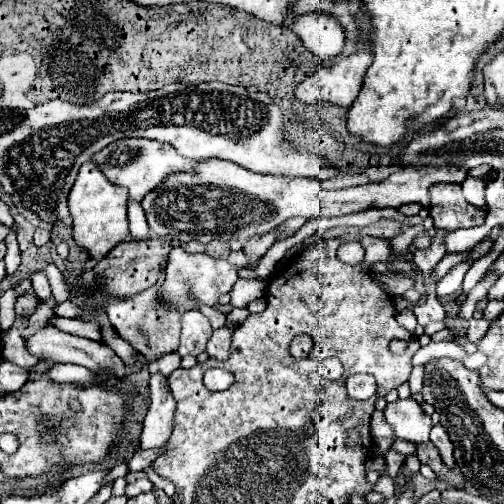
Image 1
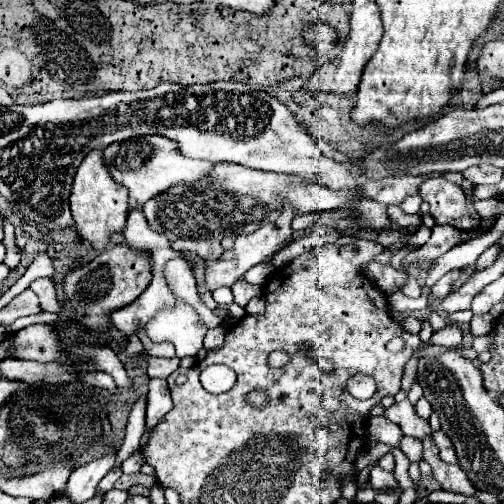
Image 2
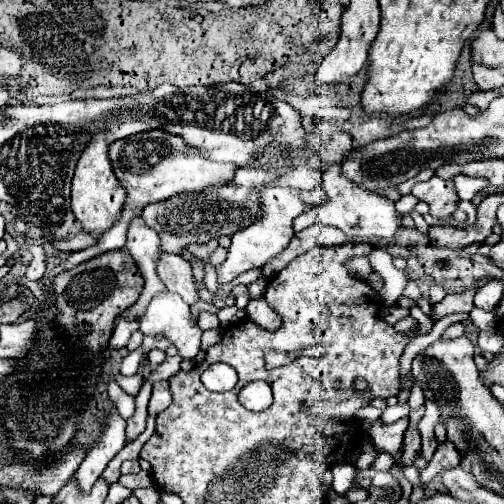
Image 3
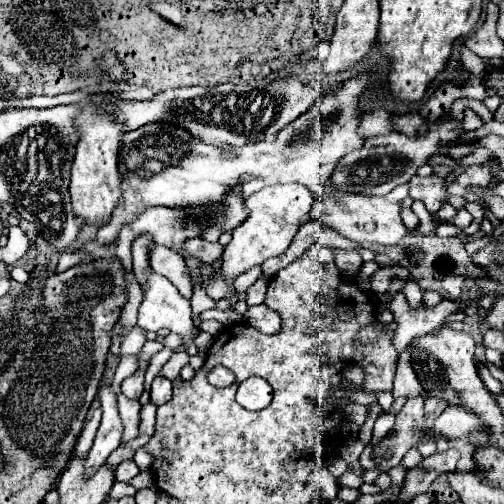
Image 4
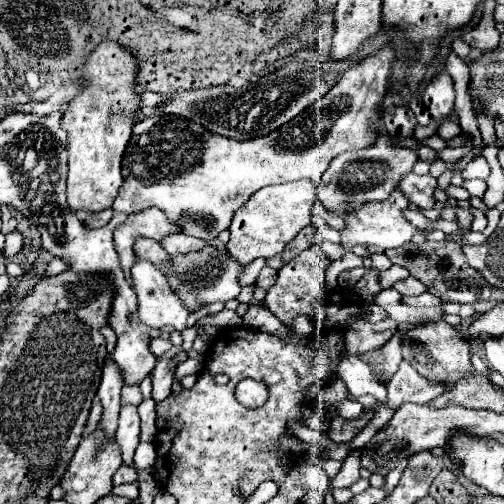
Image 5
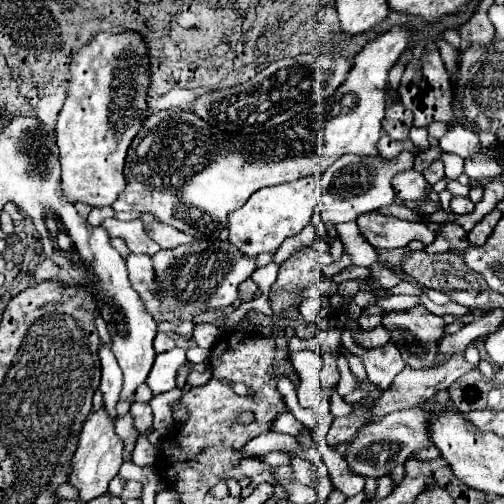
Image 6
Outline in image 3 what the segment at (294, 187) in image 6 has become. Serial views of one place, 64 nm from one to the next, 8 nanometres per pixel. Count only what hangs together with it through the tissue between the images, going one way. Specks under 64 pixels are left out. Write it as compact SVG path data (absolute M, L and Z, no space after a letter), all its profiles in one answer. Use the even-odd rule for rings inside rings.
M270 186L260 194L262 200L262 208L264 208L264 218L260 218L258 222L254 222L252 226L236 232L232 236L232 246L228 250L228 258L216 268L218 272L218 282L220 284L228 284L232 282L236 276L240 276L242 272L250 270L250 268L262 268L270 258L274 258L276 254L280 254L292 240L294 230L292 230L292 222L296 216L300 216L302 212L306 212L306 204L300 200L298 190L296 188L282 188L282 186Z

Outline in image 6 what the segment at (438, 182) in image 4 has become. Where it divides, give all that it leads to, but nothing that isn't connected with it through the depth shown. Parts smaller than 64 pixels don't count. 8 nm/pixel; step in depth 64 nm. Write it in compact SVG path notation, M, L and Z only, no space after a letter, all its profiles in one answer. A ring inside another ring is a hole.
M406 170L394 176L392 180L396 196L404 200L424 200L426 194L430 194L432 184L416 170Z

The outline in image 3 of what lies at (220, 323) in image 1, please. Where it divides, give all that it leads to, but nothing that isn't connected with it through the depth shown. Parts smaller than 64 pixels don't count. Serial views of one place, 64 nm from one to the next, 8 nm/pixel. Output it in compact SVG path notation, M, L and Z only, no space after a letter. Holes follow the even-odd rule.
M164 254L158 262L158 276L168 290L180 294L190 306L196 304L196 286L192 278L192 266L178 254ZM200 312L198 316L198 326L202 330L212 330L212 328L218 328L220 326L220 320L216 314L210 314L210 312Z

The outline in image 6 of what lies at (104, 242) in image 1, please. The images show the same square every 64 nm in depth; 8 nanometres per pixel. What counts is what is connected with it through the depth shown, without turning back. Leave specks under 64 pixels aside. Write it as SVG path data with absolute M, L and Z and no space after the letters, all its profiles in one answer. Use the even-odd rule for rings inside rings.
M138 32L126 34L96 34L94 40L84 46L70 66L70 82L68 96L60 110L56 122L56 140L60 148L62 162L62 192L68 202L88 204L88 206L110 206L118 194L124 190L124 158L130 142L140 132L144 118L148 118L146 110L146 90L148 90L148 46Z

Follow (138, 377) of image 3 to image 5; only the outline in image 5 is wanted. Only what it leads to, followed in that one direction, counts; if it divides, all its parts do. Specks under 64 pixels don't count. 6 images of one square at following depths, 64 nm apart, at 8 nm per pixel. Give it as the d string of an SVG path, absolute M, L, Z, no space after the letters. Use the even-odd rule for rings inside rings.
M124 384L122 388L122 402L124 404L140 404L142 402L142 392L138 384Z

